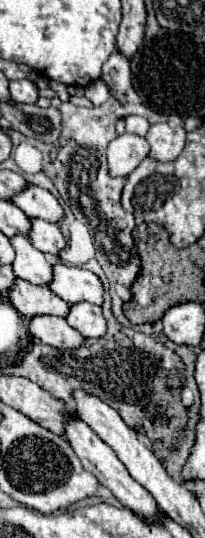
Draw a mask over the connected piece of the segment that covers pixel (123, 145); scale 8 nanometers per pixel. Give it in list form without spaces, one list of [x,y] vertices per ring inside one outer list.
[[[123,134],[109,142],[107,164],[111,176],[127,176],[133,172],[139,162],[149,154],[149,144],[145,138],[135,134]]]

